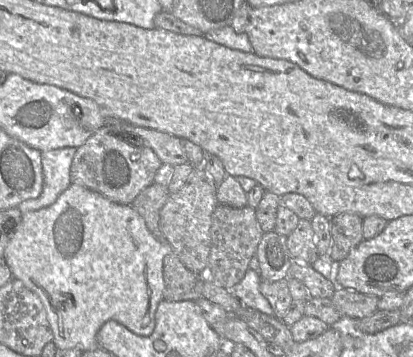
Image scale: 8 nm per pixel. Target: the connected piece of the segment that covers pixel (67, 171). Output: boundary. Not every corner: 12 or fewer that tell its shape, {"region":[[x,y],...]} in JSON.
{"region":[[76,147],[42,152],[43,189],[22,214],[52,205],[71,185]]}

